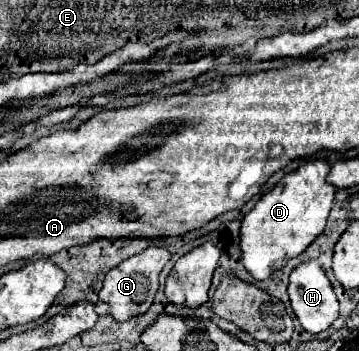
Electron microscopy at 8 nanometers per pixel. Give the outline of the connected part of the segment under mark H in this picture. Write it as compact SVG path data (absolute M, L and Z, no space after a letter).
M315 260L303 262L291 272L291 276L289 276L289 300L291 300L291 308L293 308L299 324L309 334L319 334L319 332L327 330L335 322L335 318L339 316L339 302L337 302L337 296L333 292L333 286L331 286L329 278L325 276L323 268Z

